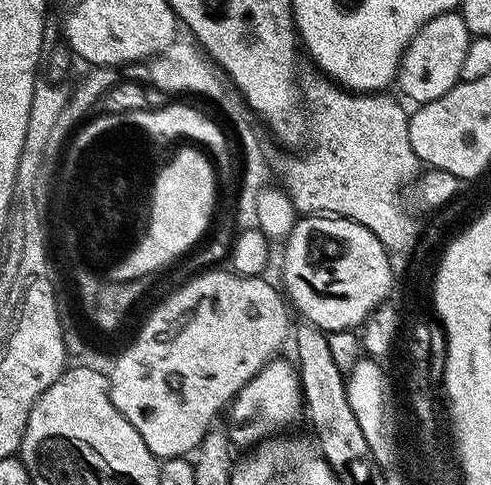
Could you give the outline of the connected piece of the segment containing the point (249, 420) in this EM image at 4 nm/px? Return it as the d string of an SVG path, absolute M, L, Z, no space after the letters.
M272 359L264 365L263 370L253 379L249 379L249 383L245 383L245 387L241 387L239 394L233 398L229 405L229 413L231 409L231 417L236 421L235 426L230 426L229 432L231 440L236 446L247 445L246 447L254 447L268 439L274 438L282 429L287 429L299 416L301 418L305 413L305 404L303 398L303 390L300 388L300 376L296 366L291 365L287 361L279 361L280 359Z

